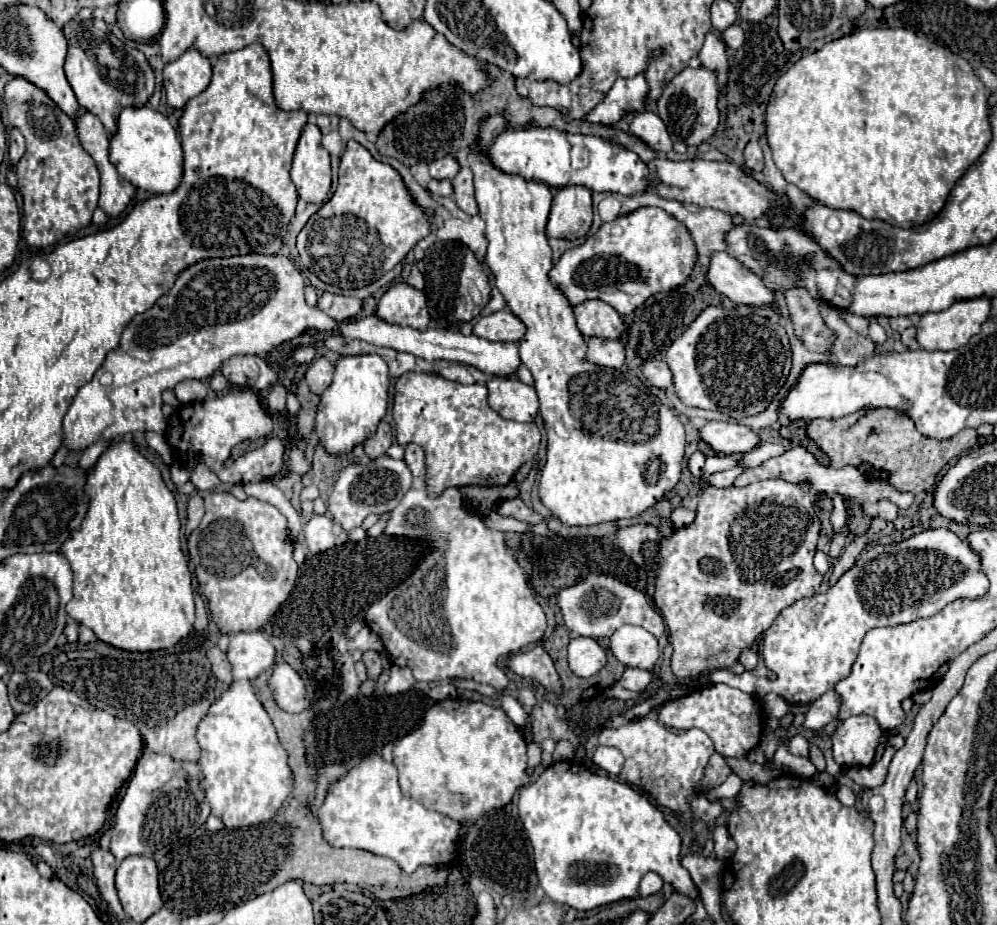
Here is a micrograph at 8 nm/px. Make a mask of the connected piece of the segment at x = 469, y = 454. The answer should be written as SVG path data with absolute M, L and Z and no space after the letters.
M404 373L396 381L394 393L394 421L398 445L418 443L426 453L428 487L432 495L448 487L462 485L506 485L526 461L532 461L540 445L540 429L536 423L506 421L488 407L488 389L484 385L462 385L434 373Z

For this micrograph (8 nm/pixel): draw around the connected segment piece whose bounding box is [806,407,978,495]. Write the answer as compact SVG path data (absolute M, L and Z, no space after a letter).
M860 409L852 415L840 419L812 419L808 423L808 437L818 443L818 447L828 455L832 467L844 467L860 463L870 463L880 471L888 473L888 483L896 491L920 493L936 483L936 475L960 453L972 449L978 443L976 429L960 431L950 439L930 439L924 437L914 421L898 409Z

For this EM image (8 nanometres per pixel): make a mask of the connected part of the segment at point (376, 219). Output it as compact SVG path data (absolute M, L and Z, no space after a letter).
M350 139L340 161L334 195L298 233L298 255L320 281L340 289L362 289L400 263L430 233L432 217L434 211L422 209L412 199L394 167L376 161L366 147Z

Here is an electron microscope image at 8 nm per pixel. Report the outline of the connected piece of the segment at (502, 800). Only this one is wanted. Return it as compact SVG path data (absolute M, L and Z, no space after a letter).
M462 697L444 699L432 705L424 713L422 725L396 743L392 763L398 769L398 781L404 795L416 799L426 809L458 821L464 827L474 825L488 811L508 805L514 793L530 783L526 773L526 743L518 727L500 707L486 705L482 701L466 701Z

